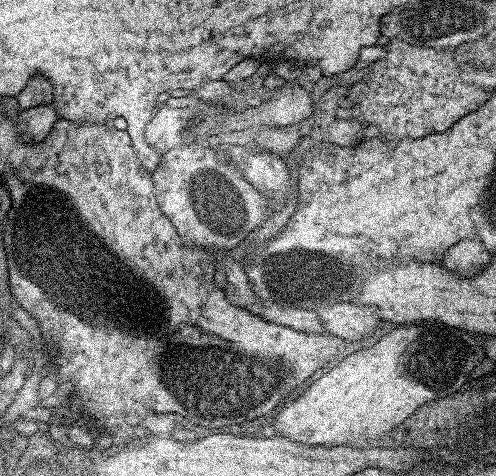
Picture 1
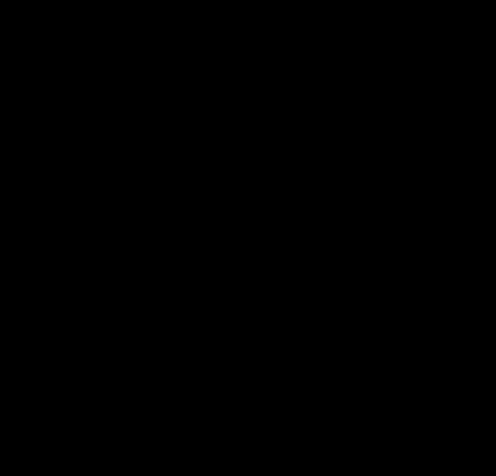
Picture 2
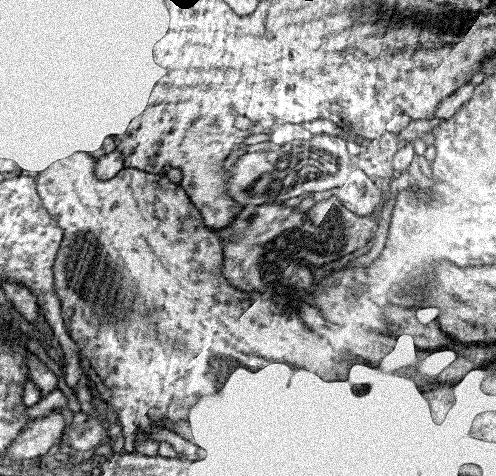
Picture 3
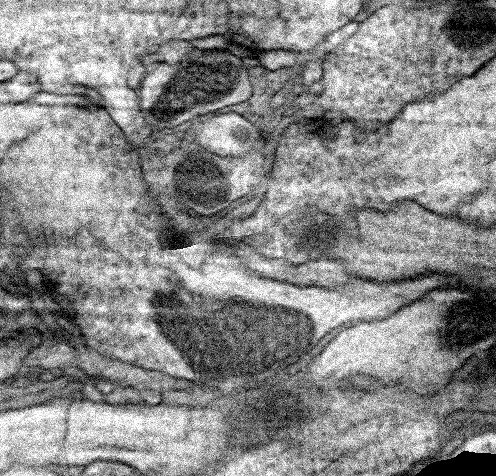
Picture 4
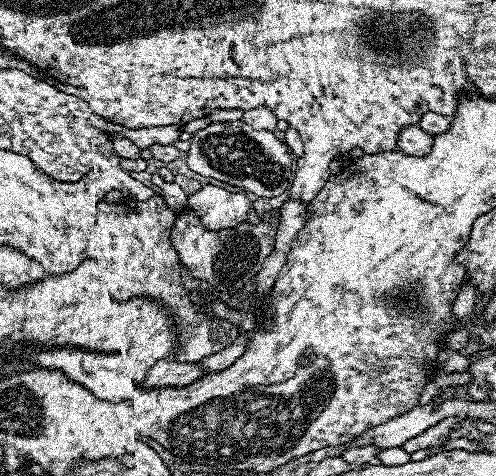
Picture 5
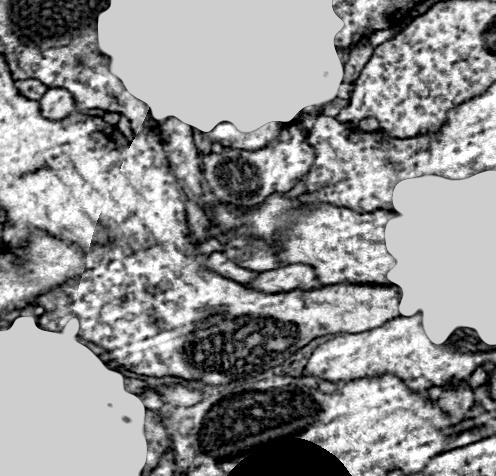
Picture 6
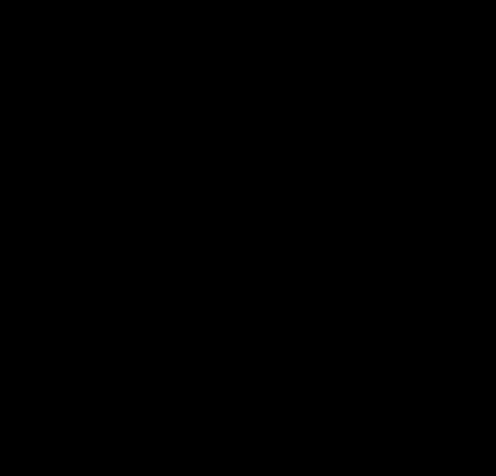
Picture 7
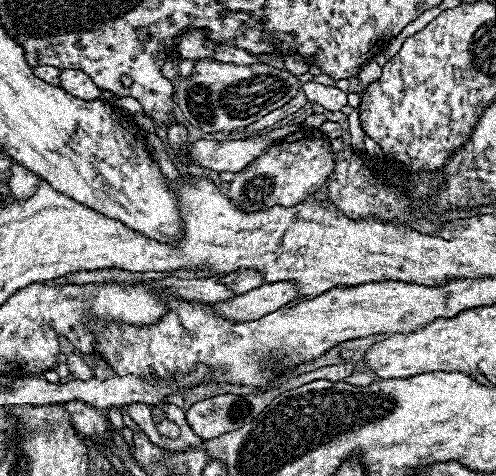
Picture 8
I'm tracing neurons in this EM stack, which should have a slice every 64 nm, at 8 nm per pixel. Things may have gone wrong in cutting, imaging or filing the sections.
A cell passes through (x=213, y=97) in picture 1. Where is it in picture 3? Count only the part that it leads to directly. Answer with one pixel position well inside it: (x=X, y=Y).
(x=291, y=133)

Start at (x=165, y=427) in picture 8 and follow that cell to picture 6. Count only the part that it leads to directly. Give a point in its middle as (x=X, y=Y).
(x=151, y=400)

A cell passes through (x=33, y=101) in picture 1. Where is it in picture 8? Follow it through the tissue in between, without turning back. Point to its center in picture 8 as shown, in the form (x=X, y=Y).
(x=51, y=75)

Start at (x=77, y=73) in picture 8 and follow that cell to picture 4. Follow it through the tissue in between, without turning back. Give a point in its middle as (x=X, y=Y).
(x=20, y=88)

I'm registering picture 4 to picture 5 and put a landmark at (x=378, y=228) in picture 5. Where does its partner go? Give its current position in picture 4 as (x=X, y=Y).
(x=62, y=166)

